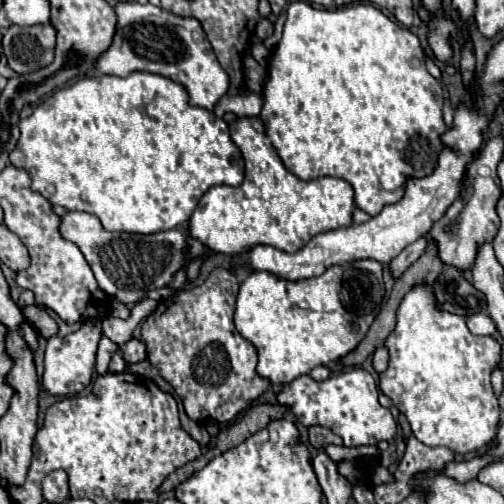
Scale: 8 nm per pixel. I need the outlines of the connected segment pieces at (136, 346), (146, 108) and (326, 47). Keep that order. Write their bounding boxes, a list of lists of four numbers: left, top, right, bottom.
[[120,339,146,363],[10,71,244,233],[260,1,446,215]]

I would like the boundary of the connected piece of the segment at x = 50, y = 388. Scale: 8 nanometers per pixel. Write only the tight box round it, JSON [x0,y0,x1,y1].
[42,317,102,397]

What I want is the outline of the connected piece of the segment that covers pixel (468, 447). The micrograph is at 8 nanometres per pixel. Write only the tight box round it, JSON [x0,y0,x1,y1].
[380,285,500,455]

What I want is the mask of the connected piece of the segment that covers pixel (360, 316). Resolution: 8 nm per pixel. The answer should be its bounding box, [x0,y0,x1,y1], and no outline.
[234,259,382,385]

